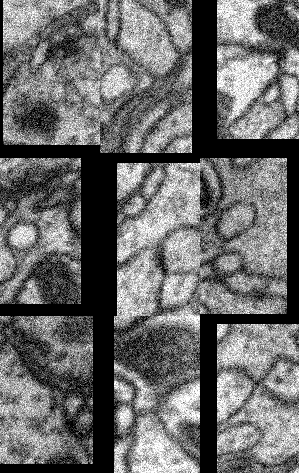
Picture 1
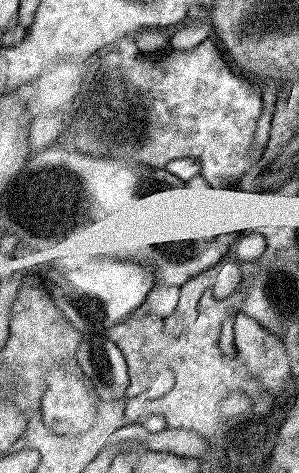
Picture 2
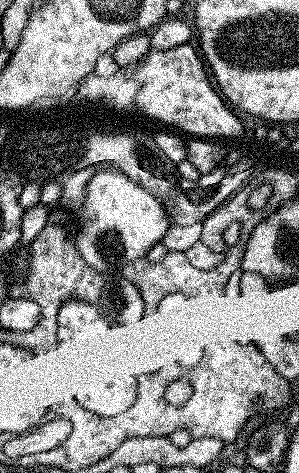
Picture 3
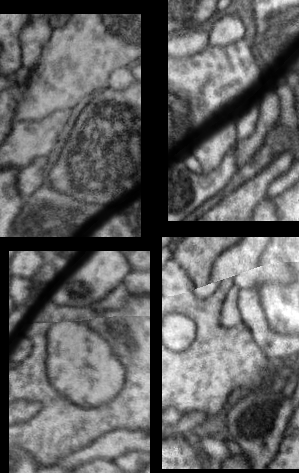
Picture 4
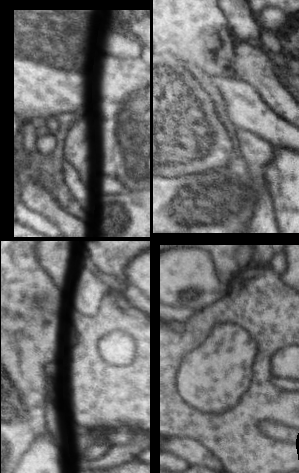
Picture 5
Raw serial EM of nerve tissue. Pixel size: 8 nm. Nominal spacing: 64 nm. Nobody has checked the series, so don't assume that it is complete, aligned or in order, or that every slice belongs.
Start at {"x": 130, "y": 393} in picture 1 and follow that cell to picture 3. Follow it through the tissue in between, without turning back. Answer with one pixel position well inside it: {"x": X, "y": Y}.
{"x": 52, "y": 194}

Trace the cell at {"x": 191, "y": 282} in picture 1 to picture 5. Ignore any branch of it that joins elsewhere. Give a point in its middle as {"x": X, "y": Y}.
{"x": 255, "y": 151}

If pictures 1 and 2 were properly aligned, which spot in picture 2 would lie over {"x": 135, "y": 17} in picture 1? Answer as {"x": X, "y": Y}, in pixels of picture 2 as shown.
{"x": 252, "y": 339}

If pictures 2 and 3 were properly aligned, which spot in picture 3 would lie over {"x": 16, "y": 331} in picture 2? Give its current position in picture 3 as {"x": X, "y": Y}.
{"x": 39, "y": 274}

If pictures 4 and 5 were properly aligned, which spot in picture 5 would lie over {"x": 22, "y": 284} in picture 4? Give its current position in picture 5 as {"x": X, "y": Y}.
{"x": 277, "y": 263}

